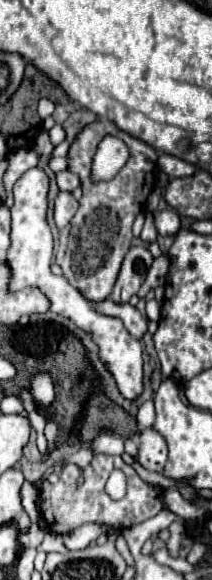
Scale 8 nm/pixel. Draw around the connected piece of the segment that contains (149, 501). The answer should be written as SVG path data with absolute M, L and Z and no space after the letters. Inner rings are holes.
M95 455L95 459L91 461L91 465L85 471L79 471L79 467L73 463L65 465L65 469L61 471L59 481L55 485L51 485L49 481L43 483L43 487L39 491L39 501L41 501L41 513L43 513L43 521L45 521L47 529L57 535L65 535L65 533L81 527L83 523L99 523L105 527L123 529L123 527L143 523L163 509L161 495L149 483L141 481L139 475L133 471L133 467L129 467L119 455ZM113 469L121 469L127 475L127 495L119 501L113 501L105 493L105 483ZM79 475L83 475L81 485L77 483Z

